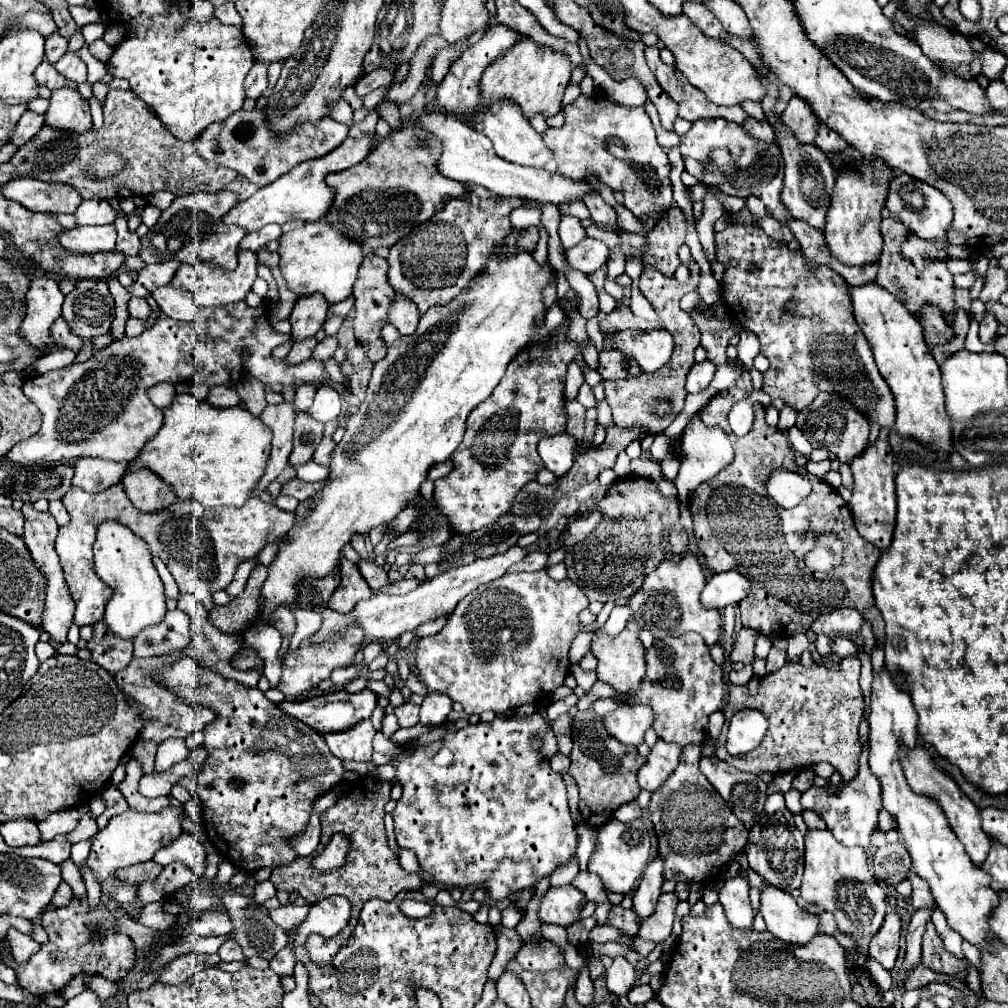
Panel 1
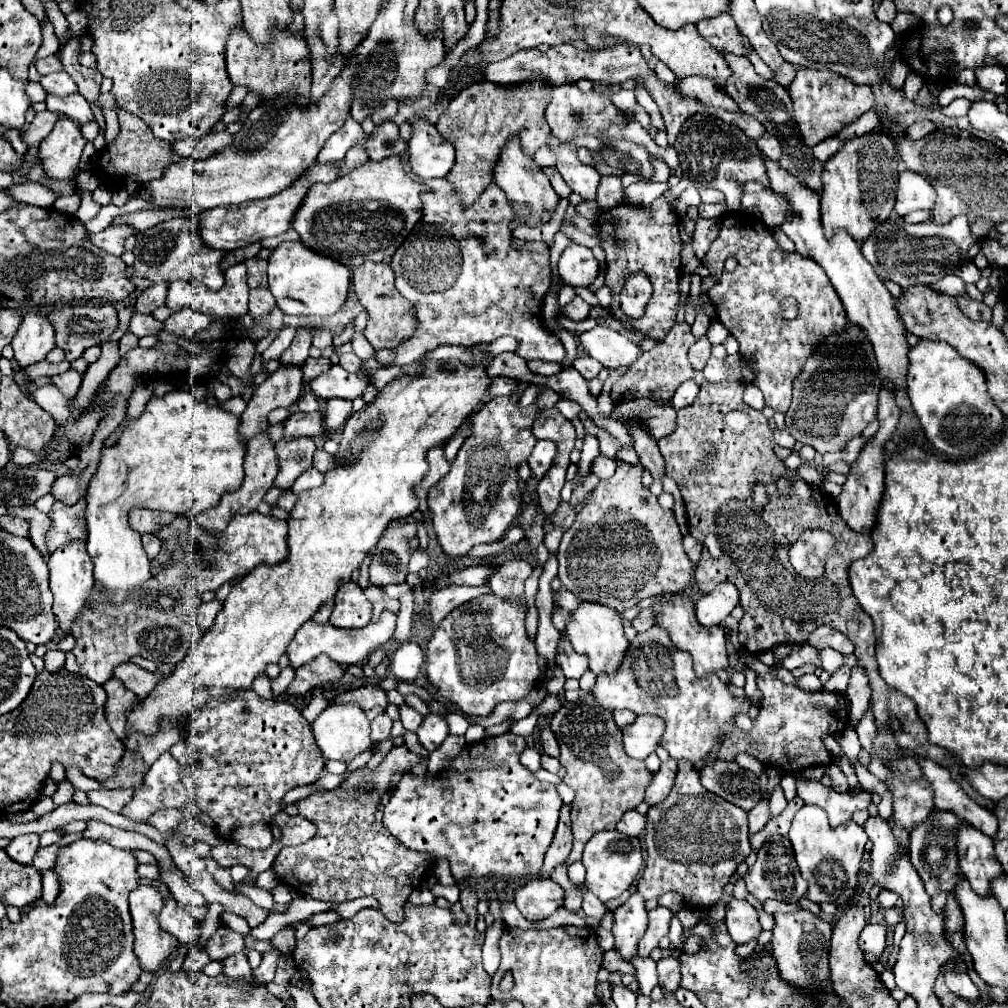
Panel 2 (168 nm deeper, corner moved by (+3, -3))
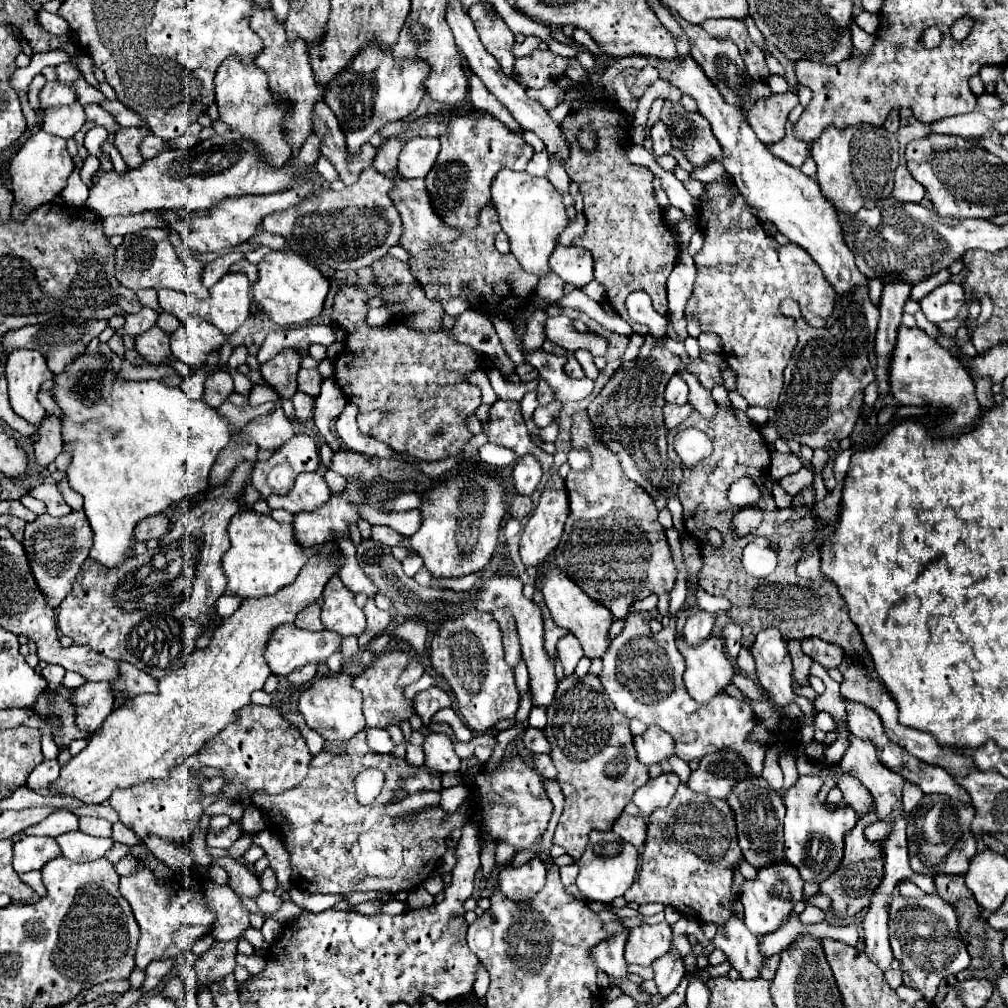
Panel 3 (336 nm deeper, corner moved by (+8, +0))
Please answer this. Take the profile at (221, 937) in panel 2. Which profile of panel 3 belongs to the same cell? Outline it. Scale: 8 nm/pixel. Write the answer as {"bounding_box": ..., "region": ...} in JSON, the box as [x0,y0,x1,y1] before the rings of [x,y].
{"bounding_box":[194,941,238,985],"region":[[[214,941],[214,945],[206,953],[202,953],[194,963],[198,981],[210,985],[226,973],[232,973],[236,967],[238,953],[236,943],[238,941]]]}

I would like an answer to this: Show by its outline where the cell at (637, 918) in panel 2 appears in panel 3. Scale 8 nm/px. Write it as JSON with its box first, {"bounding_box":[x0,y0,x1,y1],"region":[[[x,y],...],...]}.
{"bounding_box":[592,915,630,977],"region":[[[616,915],[616,923],[622,925],[624,931],[618,931],[614,935],[610,935],[608,939],[604,939],[600,945],[596,945],[592,949],[592,957],[598,965],[600,971],[604,971],[606,975],[612,977],[626,977],[628,975],[628,963],[624,959],[624,947],[628,943],[630,931],[624,927],[622,917]]]}

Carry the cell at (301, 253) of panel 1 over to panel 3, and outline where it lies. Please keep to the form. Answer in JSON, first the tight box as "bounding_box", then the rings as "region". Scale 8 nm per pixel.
{"bounding_box":[252,251,330,327],"region":[[[270,251],[258,263],[258,273],[260,279],[252,287],[252,295],[274,323],[288,327],[288,325],[302,325],[306,321],[320,317],[330,289],[330,279],[322,275],[320,269],[314,267],[310,261],[306,261],[294,251]]]}

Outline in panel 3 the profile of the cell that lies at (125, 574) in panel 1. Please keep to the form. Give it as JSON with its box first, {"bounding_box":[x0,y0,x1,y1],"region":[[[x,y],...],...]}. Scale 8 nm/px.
{"bounding_box":[54,355,230,569],"region":[[[80,355],[80,359],[76,359],[76,363],[72,363],[72,367],[68,367],[68,371],[60,373],[54,379],[54,401],[58,403],[58,407],[64,411],[64,419],[62,419],[62,437],[64,443],[72,443],[72,463],[68,467],[68,481],[70,487],[74,491],[78,491],[84,497],[84,513],[88,517],[88,523],[94,531],[94,545],[90,549],[90,557],[94,561],[98,561],[100,565],[108,567],[108,569],[118,569],[126,563],[126,559],[132,553],[134,547],[134,527],[140,519],[156,515],[166,511],[168,507],[184,501],[184,499],[196,499],[198,495],[208,491],[210,485],[210,469],[220,453],[220,449],[228,443],[230,439],[230,421],[220,415],[214,407],[210,407],[206,401],[192,401],[186,397],[186,393],[180,387],[166,387],[162,381],[124,381],[124,379],[114,379],[110,383],[112,377],[112,367],[108,363],[104,363],[104,359],[96,359],[90,355]]]}

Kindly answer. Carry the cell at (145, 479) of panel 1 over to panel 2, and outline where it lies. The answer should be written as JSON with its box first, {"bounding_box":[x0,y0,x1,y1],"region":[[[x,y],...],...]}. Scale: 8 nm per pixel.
{"bounding_box":[129,510,175,534],"region":[[[131,510],[129,524],[139,534],[155,534],[161,526],[167,526],[175,520],[175,514],[157,512],[157,510]]]}

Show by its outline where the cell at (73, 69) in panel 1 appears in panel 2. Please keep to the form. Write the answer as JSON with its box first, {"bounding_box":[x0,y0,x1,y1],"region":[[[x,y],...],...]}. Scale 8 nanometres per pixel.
{"bounding_box":[39,72,77,96],"region":[[[53,72],[53,74],[47,74],[39,80],[39,84],[43,86],[45,94],[53,94],[53,96],[69,96],[73,92],[77,92],[77,84],[71,80],[69,74],[65,72]]]}

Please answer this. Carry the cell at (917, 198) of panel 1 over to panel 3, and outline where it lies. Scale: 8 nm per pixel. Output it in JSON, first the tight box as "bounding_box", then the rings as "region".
{"bounding_box":[892,165,926,203],"region":[[[900,165],[896,169],[896,177],[894,177],[894,193],[892,193],[898,201],[902,203],[920,203],[922,197],[926,195],[926,189],[908,173],[908,169],[904,165]]]}

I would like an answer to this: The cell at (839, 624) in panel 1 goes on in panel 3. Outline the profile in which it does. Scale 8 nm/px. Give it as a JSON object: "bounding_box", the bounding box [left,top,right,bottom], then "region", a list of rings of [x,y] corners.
{"bounding_box":[802,637,846,669],"region":[[[820,637],[802,639],[802,651],[806,655],[810,655],[814,661],[818,661],[820,665],[824,665],[826,669],[828,667],[838,667],[842,663],[842,659],[846,657],[844,649],[840,645],[828,643],[828,641],[820,639]]]}

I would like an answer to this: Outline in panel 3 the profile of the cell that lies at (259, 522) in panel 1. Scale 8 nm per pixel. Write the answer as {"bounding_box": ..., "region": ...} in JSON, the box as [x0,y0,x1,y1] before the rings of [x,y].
{"bounding_box":[222,511,308,599],"region":[[[254,511],[236,513],[228,525],[228,533],[232,547],[222,557],[222,569],[228,579],[224,591],[226,595],[238,595],[242,599],[274,595],[282,587],[290,585],[308,561],[308,555],[296,547],[292,525],[278,523],[270,515],[260,515]]]}

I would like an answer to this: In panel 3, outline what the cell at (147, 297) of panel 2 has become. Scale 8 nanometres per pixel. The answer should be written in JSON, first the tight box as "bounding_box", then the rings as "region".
{"bounding_box":[122,307,158,337],"region":[[[142,307],[138,313],[132,313],[126,317],[126,323],[122,327],[122,331],[130,337],[138,335],[140,331],[146,331],[148,327],[152,327],[158,319],[158,311],[152,307]]]}

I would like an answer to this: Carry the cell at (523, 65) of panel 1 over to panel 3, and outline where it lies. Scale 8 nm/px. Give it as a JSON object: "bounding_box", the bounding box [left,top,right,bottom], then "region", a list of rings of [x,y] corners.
{"bounding_box":[426,109,534,229],"region":[[[468,109],[462,115],[450,117],[446,133],[440,135],[440,143],[442,151],[426,183],[438,215],[448,225],[460,229],[474,227],[480,207],[490,203],[490,183],[494,175],[504,167],[524,171],[534,155],[532,145],[524,141],[524,131],[512,131],[494,115],[478,109]]]}

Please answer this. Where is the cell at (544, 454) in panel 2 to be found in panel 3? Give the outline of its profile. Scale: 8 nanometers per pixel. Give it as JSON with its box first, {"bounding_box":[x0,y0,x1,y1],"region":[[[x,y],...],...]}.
{"bounding_box":[512,455,542,495],"region":[[[524,455],[516,461],[516,467],[512,471],[512,479],[514,479],[514,487],[518,493],[522,495],[532,495],[532,491],[536,489],[536,485],[542,479],[542,467],[540,461],[534,455]]]}

